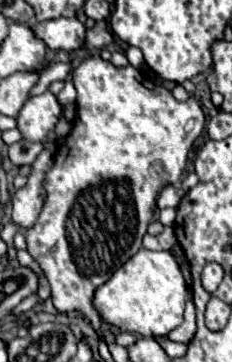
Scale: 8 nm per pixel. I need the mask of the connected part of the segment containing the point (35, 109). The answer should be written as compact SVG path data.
M50 91L32 97L24 103L18 115L18 129L28 141L44 141L56 127L62 115L62 107Z

